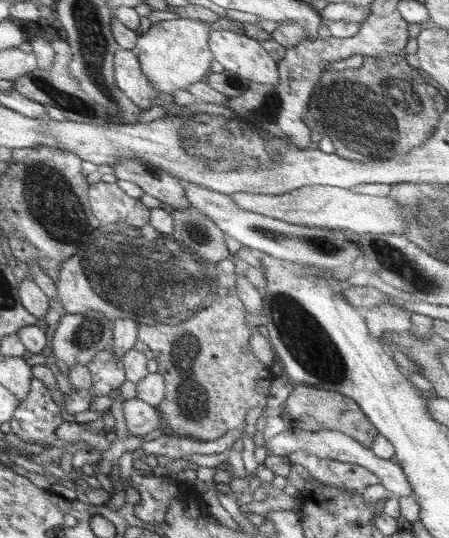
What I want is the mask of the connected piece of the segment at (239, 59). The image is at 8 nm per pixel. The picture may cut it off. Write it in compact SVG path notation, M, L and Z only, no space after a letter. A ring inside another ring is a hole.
M209 30L209 52L223 72L231 72L251 84L275 84L277 64L267 56L257 40L227 30Z

